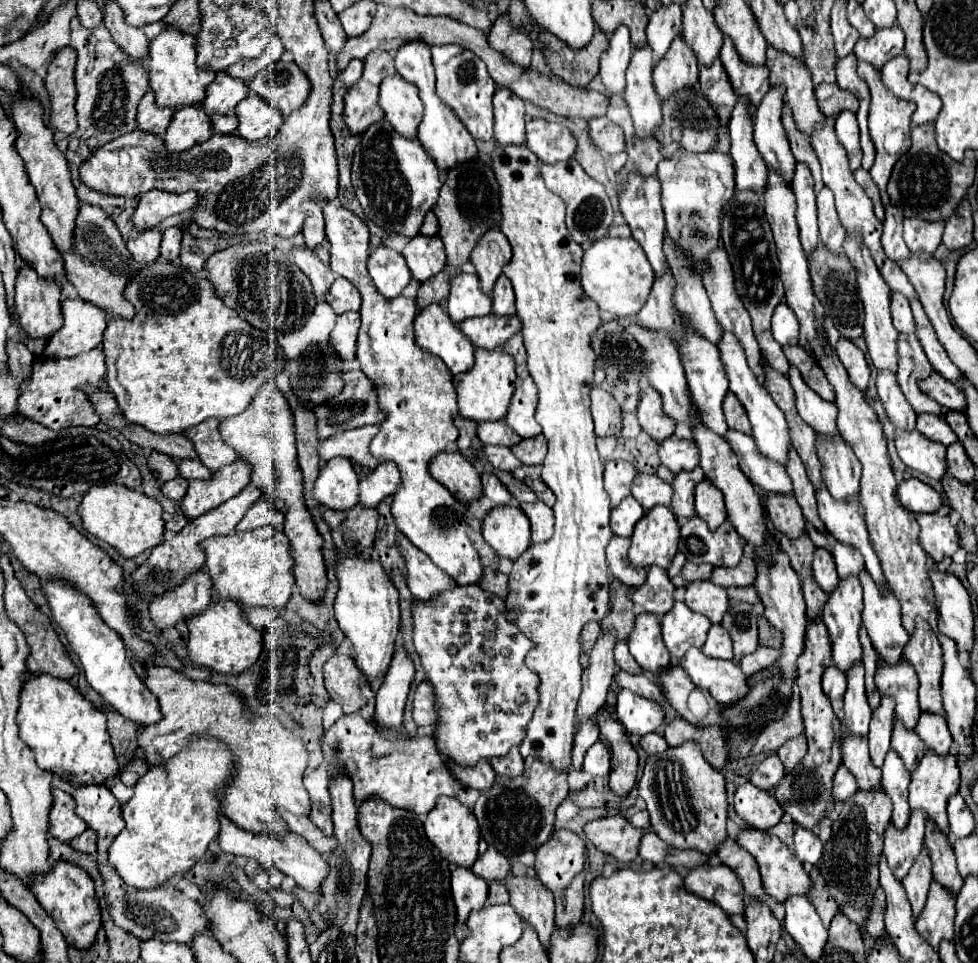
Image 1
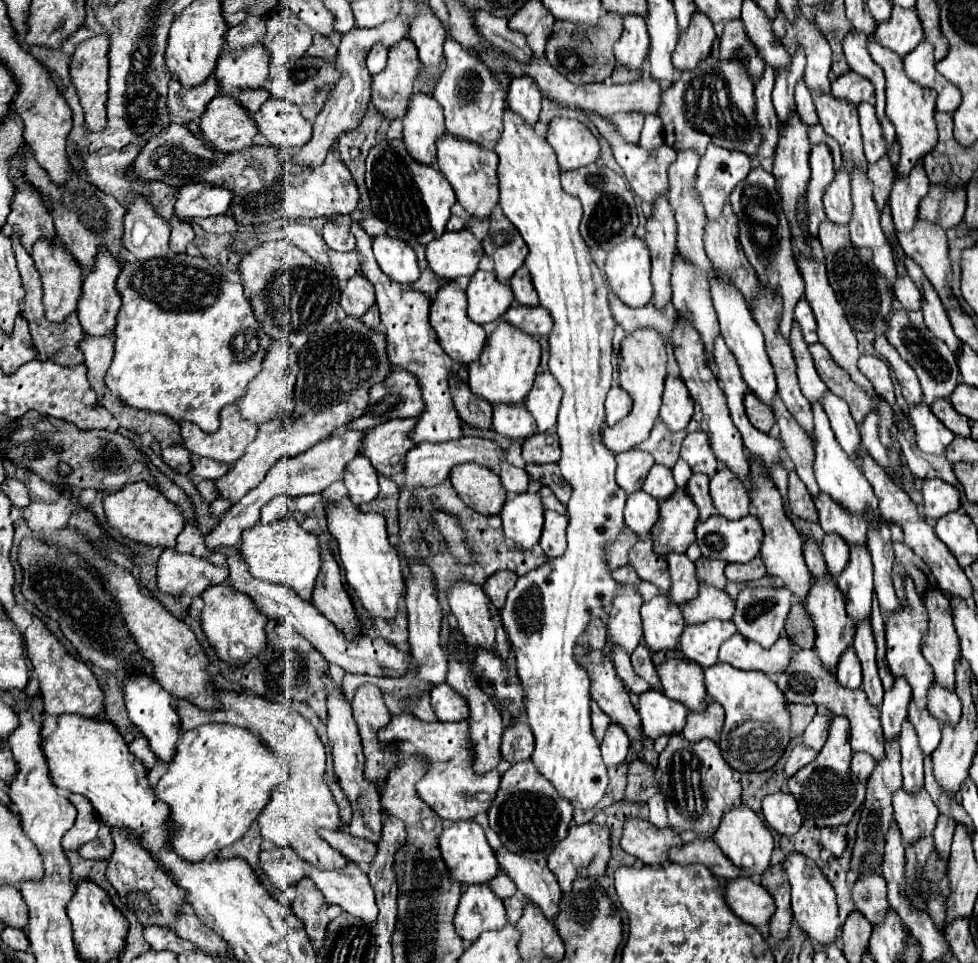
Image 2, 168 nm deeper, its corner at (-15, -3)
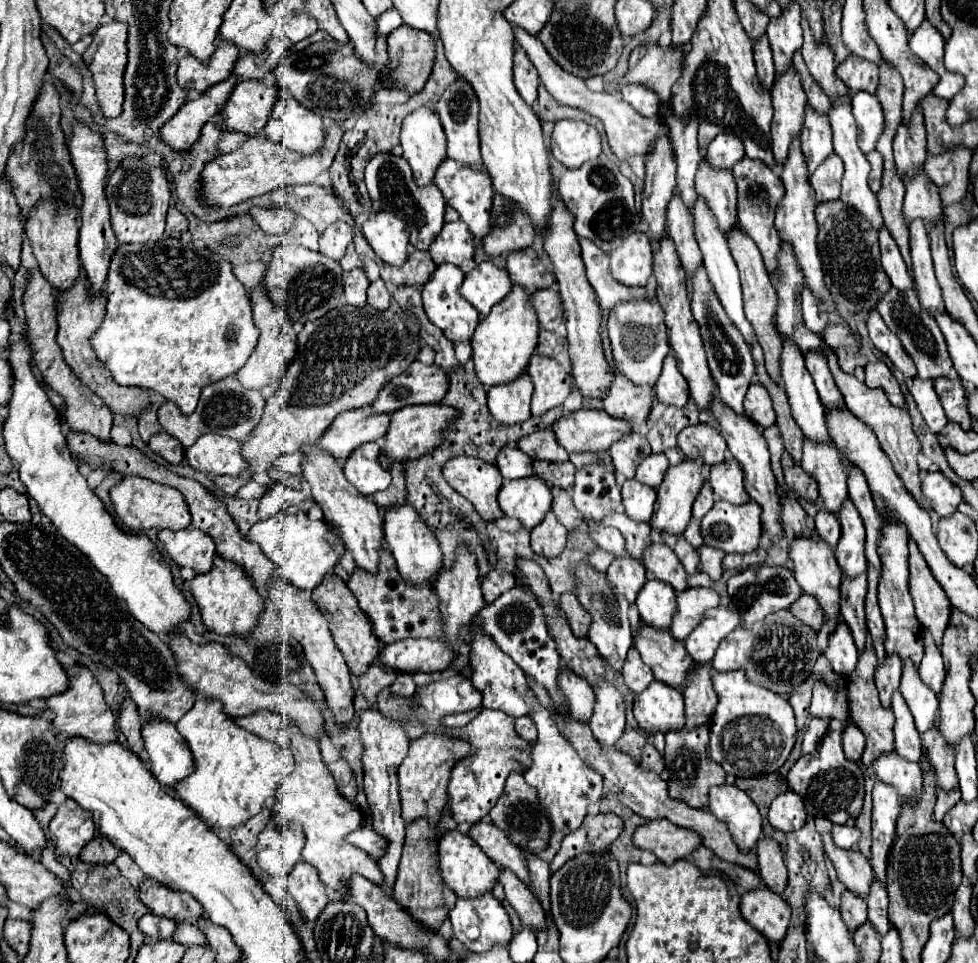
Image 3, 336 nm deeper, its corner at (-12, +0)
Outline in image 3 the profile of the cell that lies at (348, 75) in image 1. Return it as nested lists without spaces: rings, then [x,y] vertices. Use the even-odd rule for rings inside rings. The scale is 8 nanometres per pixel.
[[[389,8],[387,12],[383,12],[379,18],[377,18],[377,30],[381,36],[387,36],[389,32],[393,32],[395,28],[399,28],[403,24],[401,20],[401,14],[397,12],[397,8]]]

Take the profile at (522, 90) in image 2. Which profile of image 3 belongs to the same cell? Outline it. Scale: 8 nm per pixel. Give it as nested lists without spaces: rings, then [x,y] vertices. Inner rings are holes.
[[[515,48],[513,54],[513,78],[515,78],[515,86],[517,92],[521,94],[521,98],[527,104],[533,104],[537,100],[537,88],[539,88],[539,76],[537,70],[533,68],[533,64],[529,62],[529,58],[525,56],[523,48]]]

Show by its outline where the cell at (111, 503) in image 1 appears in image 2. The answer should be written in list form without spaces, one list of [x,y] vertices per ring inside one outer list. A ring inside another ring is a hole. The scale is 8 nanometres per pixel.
[[[146,481],[124,485],[118,493],[106,495],[104,513],[106,513],[108,527],[118,529],[122,533],[122,537],[148,545],[148,547],[162,547],[162,549],[174,547],[176,537],[180,535],[180,531],[184,527],[184,517],[176,509],[176,505],[170,503],[164,495],[160,495],[152,487],[148,487]]]

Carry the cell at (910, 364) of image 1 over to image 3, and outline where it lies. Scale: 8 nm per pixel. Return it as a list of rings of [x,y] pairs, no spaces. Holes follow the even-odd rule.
[[[889,288],[889,292],[879,300],[877,304],[879,314],[883,316],[885,324],[889,326],[891,332],[897,334],[897,338],[903,342],[903,348],[907,350],[907,354],[913,358],[915,366],[917,366],[917,374],[921,378],[931,378],[935,380],[937,376],[949,376],[953,362],[949,358],[947,352],[947,344],[943,338],[943,332],[939,330],[935,318],[925,312],[917,300],[915,290],[897,290],[897,288]]]

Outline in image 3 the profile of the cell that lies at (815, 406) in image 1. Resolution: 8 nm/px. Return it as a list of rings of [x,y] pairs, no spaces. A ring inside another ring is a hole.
[[[781,244],[777,252],[777,272],[771,276],[771,284],[777,290],[777,326],[787,334],[803,352],[821,346],[821,334],[811,332],[801,316],[801,290],[805,278],[793,256],[791,244]]]

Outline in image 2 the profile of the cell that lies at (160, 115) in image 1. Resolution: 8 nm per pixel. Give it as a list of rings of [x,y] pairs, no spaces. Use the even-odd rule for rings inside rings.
[[[172,79],[168,89],[170,119],[188,125],[190,121],[196,121],[204,113],[204,107],[214,97],[216,97],[216,83],[212,83],[212,79],[208,79],[204,87],[194,87],[192,91],[184,91],[184,87],[180,87],[180,83]]]

